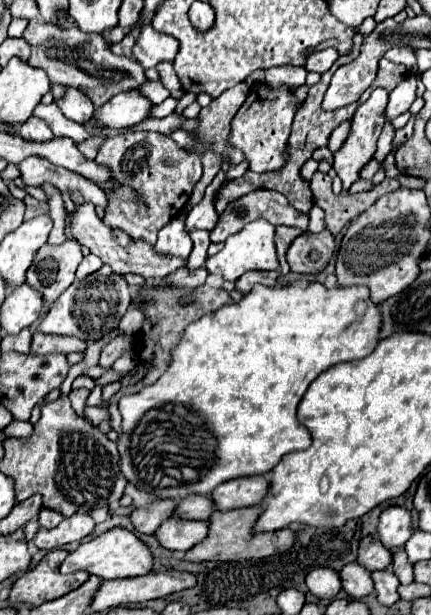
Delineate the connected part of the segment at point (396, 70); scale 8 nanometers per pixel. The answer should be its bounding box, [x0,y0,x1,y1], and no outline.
[363,58,409,100]

